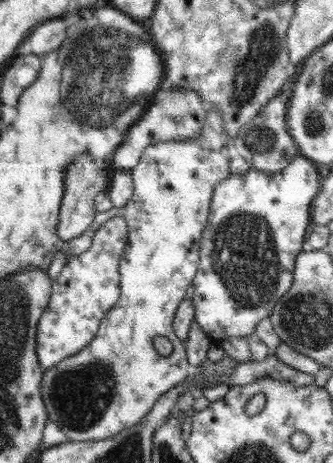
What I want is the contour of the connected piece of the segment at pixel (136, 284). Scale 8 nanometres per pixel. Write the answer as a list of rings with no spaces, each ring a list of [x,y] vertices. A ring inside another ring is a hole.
[[[216,106],[207,110],[200,136],[182,141],[156,142],[146,147],[140,161],[132,169],[134,194],[125,207],[97,213],[93,223],[80,237],[72,239],[67,253],[77,256],[88,251],[93,236],[108,220],[120,217],[128,227],[127,244],[119,262],[121,294],[116,305],[109,309],[91,343],[78,354],[62,359],[56,366],[43,370],[42,399],[50,421],[60,427],[62,433],[72,441],[110,439],[120,431],[140,423],[156,400],[172,387],[182,384],[196,371],[187,360],[183,341],[174,332],[173,321],[186,289],[193,282],[199,267],[202,233],[210,216],[210,205],[216,183],[224,181],[230,174],[230,155],[233,138],[224,130],[224,118]],[[156,335],[168,337],[174,352],[169,357],[159,355],[153,347]]]

